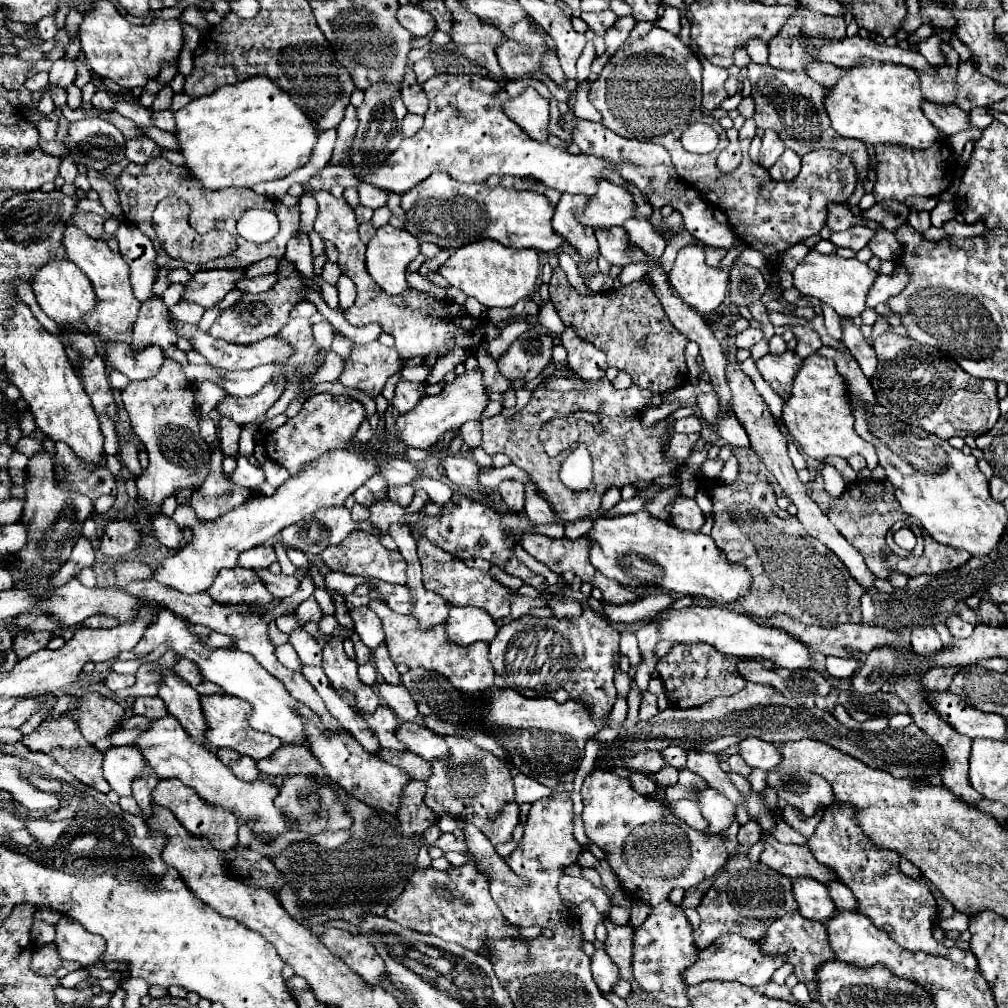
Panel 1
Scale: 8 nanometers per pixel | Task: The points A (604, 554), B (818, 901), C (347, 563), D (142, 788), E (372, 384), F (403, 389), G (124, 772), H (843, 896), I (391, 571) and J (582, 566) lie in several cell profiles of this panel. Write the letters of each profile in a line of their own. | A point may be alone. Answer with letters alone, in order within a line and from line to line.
A
B
C I
D
E
F
G
H
J

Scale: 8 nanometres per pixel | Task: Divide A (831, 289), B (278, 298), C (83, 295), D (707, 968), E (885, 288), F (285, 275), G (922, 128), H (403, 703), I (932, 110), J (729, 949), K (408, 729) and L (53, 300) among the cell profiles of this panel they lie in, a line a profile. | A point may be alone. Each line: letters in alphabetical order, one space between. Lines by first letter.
A
B F
C L
D J
E
G
H
I
K

